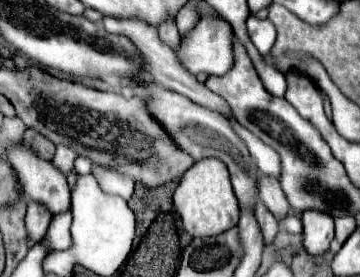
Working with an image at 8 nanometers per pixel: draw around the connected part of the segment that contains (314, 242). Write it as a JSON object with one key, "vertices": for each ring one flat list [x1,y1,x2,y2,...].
{"vertices":[[305,210,303,212,303,246,309,254,323,254,333,240,333,218,327,212]]}

